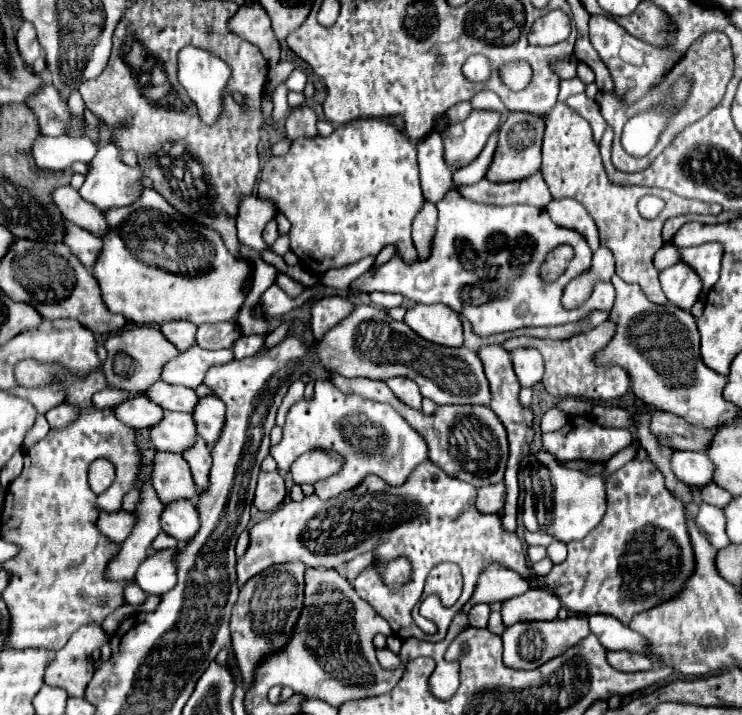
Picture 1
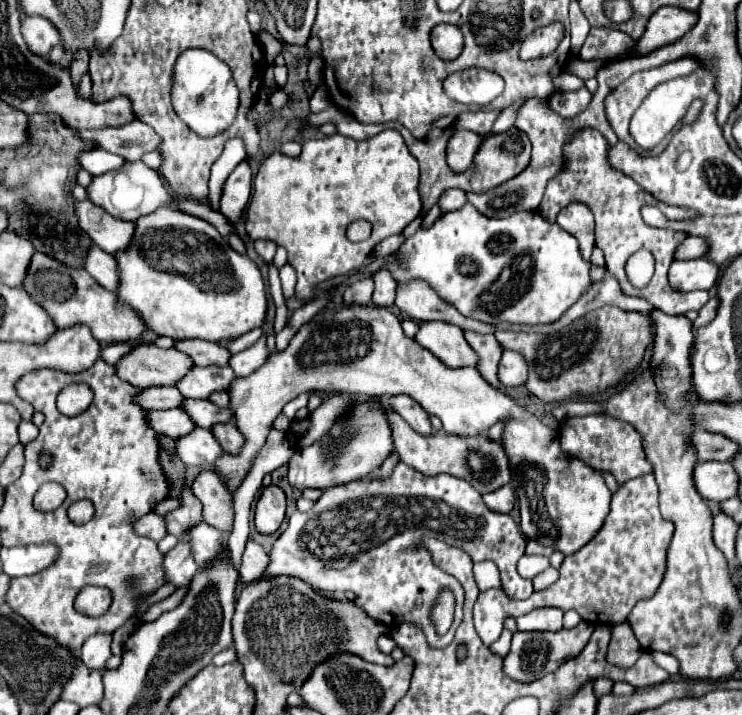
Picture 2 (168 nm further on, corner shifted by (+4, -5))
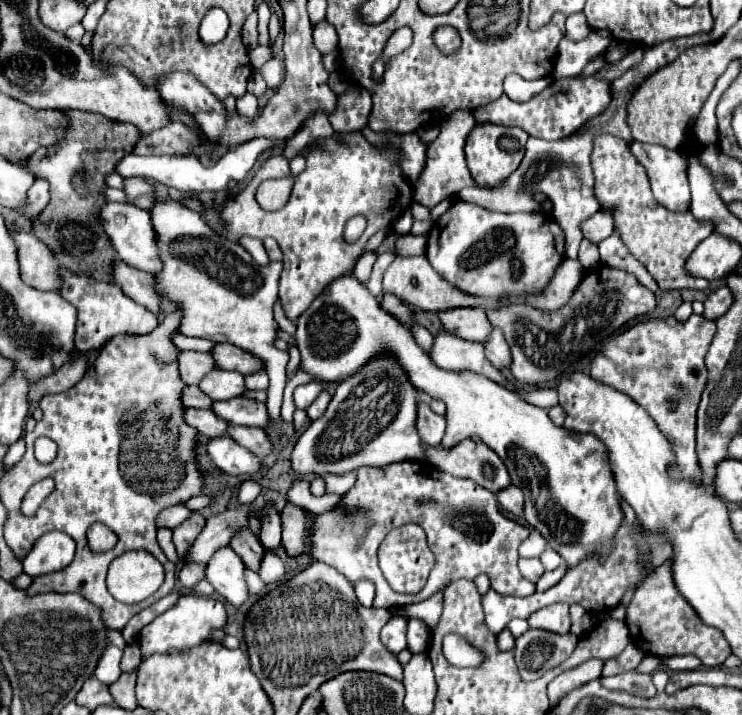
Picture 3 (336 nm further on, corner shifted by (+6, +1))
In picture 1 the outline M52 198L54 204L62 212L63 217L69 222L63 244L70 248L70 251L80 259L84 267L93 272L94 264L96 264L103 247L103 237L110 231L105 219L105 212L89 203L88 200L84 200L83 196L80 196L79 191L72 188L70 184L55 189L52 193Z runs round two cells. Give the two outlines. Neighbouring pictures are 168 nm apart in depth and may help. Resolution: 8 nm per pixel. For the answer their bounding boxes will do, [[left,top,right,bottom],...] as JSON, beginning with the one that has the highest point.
[[52,185,110,238],[63,224,103,272]]

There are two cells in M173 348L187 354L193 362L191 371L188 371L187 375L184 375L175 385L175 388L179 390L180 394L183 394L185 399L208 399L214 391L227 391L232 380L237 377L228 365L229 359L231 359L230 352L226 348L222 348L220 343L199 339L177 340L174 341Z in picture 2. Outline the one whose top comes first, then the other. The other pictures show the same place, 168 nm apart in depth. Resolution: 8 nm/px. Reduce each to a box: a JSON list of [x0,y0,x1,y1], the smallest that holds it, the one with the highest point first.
[[173,339,231,367],[175,365,236,399]]

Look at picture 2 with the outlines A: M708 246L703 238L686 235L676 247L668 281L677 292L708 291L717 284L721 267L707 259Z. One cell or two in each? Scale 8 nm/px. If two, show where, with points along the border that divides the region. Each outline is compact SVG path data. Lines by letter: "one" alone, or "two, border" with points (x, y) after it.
A: two, border (705, 256), (690, 259), (675, 261)

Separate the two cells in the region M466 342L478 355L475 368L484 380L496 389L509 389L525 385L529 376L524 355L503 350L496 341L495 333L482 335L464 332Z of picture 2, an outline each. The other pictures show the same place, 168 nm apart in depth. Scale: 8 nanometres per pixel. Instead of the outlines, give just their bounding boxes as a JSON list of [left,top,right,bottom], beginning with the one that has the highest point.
[[464,332,504,389],[497,350,529,389]]

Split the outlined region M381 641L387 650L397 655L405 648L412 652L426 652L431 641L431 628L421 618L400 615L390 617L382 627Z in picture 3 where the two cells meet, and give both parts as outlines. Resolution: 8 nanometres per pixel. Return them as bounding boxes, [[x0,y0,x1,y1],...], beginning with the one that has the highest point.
[[381,615,409,655],[407,618,431,652]]

